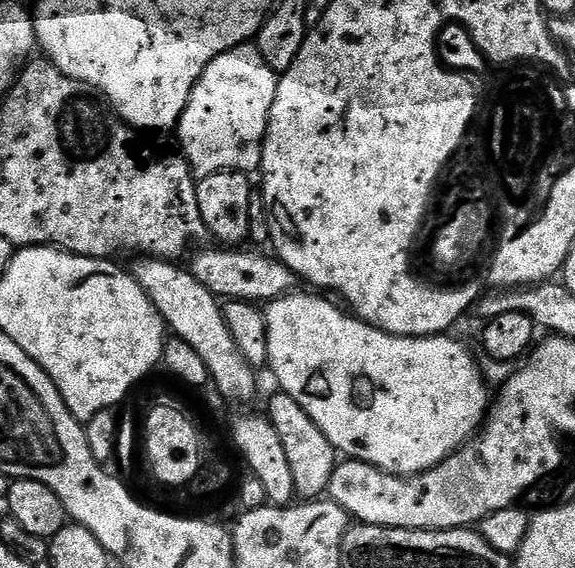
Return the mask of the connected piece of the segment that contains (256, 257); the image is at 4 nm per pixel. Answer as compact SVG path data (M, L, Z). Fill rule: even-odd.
M224 246L204 248L190 263L190 270L206 290L210 290L218 298L225 301L246 300L249 302L271 302L279 296L287 296L297 287L298 277L279 259L271 255L263 256L263 251L240 252L244 250L229 250ZM272 259L272 260L271 260Z

